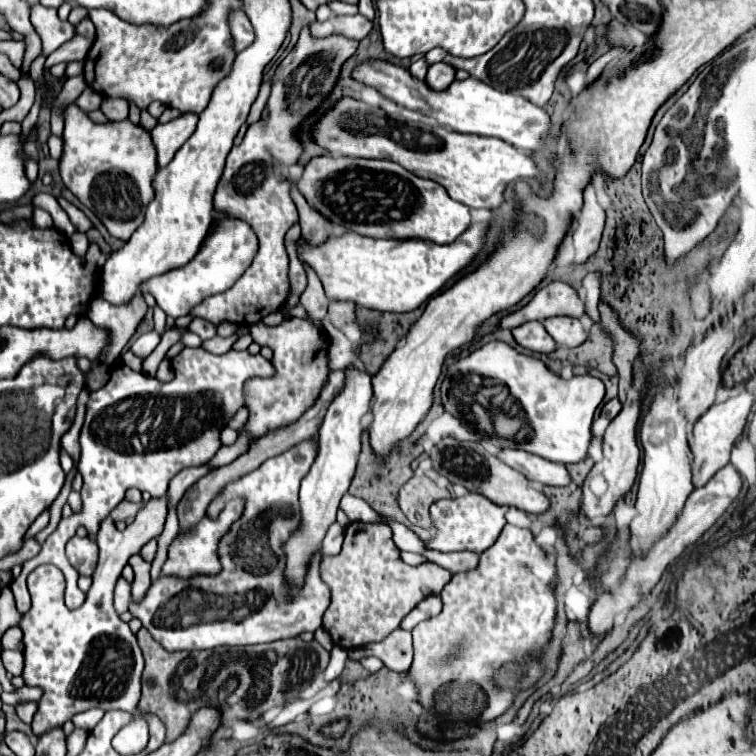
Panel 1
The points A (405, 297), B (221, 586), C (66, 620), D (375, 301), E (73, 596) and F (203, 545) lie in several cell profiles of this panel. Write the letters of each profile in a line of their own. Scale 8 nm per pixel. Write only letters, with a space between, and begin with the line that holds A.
A D
B
C
E
F

